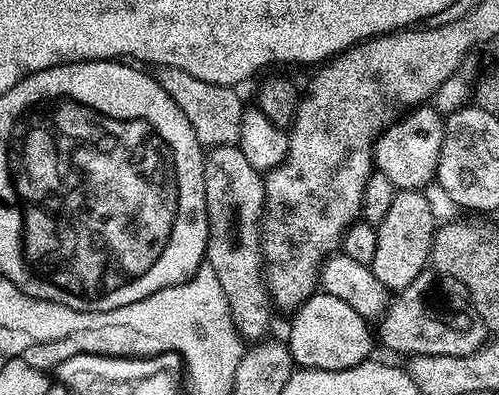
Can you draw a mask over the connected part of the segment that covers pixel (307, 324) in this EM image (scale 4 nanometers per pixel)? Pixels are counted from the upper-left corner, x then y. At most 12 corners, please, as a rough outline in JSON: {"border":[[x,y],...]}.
{"border":[[316,292],[285,335],[296,367],[368,361],[373,330],[345,300]]}

